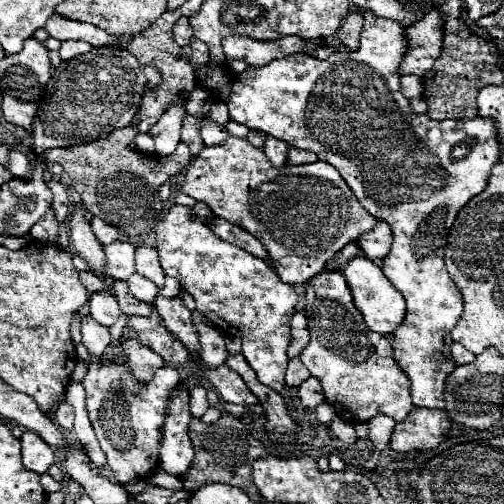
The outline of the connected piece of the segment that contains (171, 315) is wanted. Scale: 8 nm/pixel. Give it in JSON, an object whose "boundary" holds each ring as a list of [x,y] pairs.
{"boundary":[[[157,295],[153,301],[153,307],[159,311],[159,315],[163,317],[165,327],[177,335],[177,339],[191,351],[199,351],[199,339],[197,339],[197,331],[191,325],[191,311],[183,305],[183,301],[179,297],[161,297]]]}

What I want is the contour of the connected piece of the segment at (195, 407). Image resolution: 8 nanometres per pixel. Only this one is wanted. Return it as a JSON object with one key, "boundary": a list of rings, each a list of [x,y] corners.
{"boundary":[[[193,387],[189,391],[189,409],[193,413],[193,417],[201,417],[209,407],[209,401],[205,397],[205,389],[203,387]]]}

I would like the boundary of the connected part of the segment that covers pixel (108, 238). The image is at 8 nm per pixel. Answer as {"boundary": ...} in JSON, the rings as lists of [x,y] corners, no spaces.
{"boundary":[[[93,217],[93,219],[91,219],[91,227],[93,227],[95,237],[101,241],[101,245],[109,245],[111,241],[117,241],[117,237],[119,237],[119,231],[115,231],[113,225],[105,223],[105,221],[99,219],[99,217]]]}

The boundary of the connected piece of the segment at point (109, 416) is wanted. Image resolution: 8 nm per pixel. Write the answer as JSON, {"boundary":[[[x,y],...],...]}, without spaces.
{"boundary":[[[79,343],[77,359],[89,363],[87,375],[83,379],[83,387],[87,393],[85,405],[99,445],[107,455],[107,467],[111,475],[119,483],[143,479],[149,471],[157,467],[161,427],[169,403],[169,391],[181,381],[177,369],[161,367],[155,371],[149,383],[137,383],[121,355],[95,357]]]}

